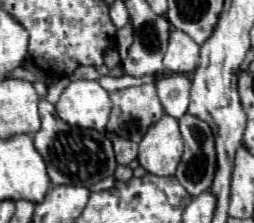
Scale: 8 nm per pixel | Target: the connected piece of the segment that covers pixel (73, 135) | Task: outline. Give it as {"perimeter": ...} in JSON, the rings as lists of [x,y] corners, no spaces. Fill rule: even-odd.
{"perimeter":[[[41,99],[39,103],[39,115],[41,115],[41,129],[35,133],[33,141],[37,151],[43,155],[47,163],[49,177],[53,185],[79,185],[79,187],[91,187],[97,181],[111,177],[115,173],[115,155],[113,155],[113,143],[109,137],[97,129],[75,129],[59,119],[55,105],[47,99]]]}

